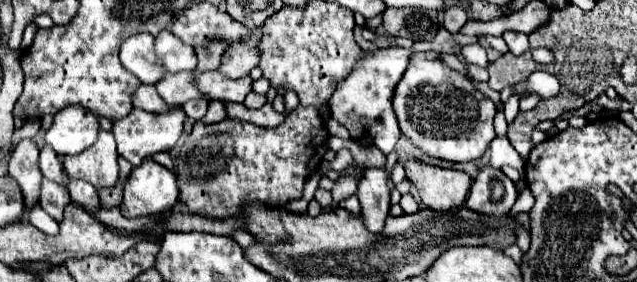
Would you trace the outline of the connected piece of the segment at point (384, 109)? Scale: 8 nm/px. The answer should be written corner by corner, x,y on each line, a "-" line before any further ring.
443,26
438,29
435,39
431,42
418,41
409,48
378,48
378,50
362,50
360,62
352,68
352,74
348,78
336,82
336,90
332,92
332,98
328,102
330,116
342,124
352,140
358,144
376,146
382,154
390,154
398,142
400,128
396,114
392,110
392,94
398,84
398,80
404,76
404,70
408,66
408,56
414,52
435,51
438,53
457,55
461,46
452,39
452,34

